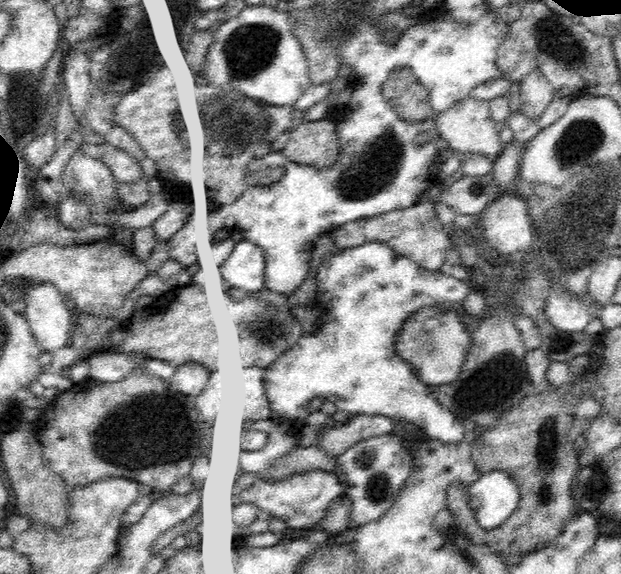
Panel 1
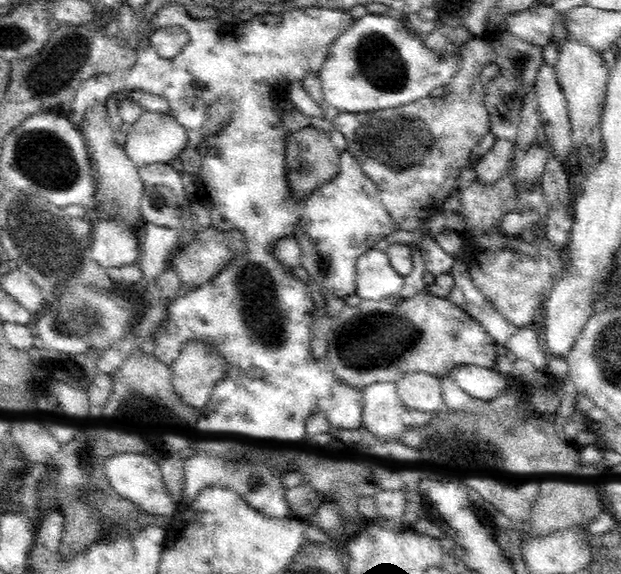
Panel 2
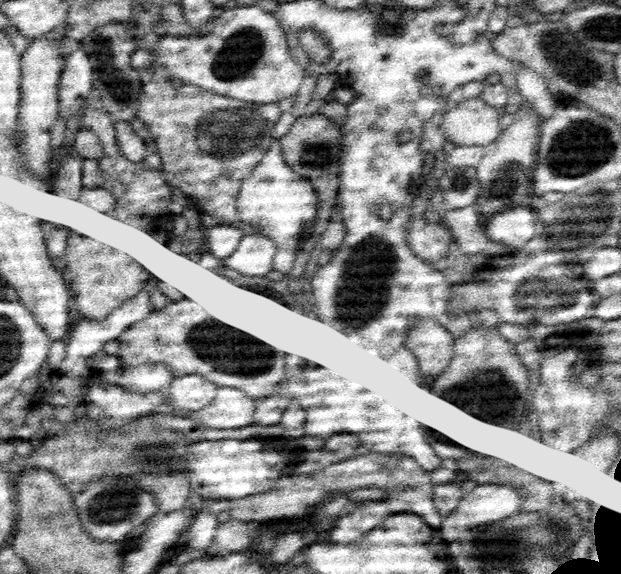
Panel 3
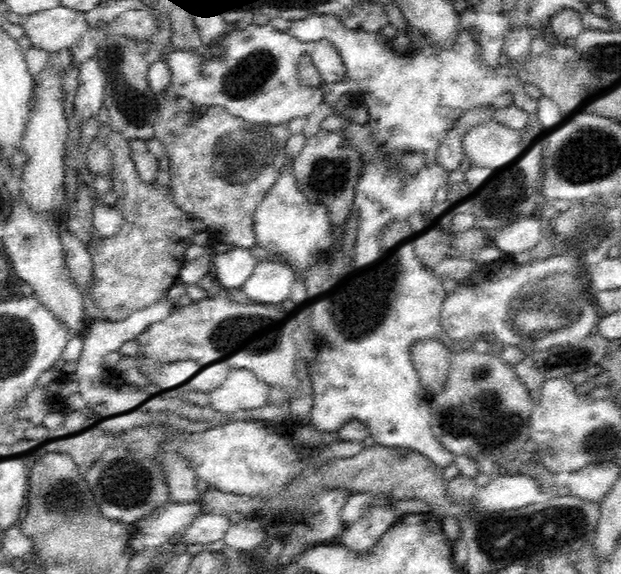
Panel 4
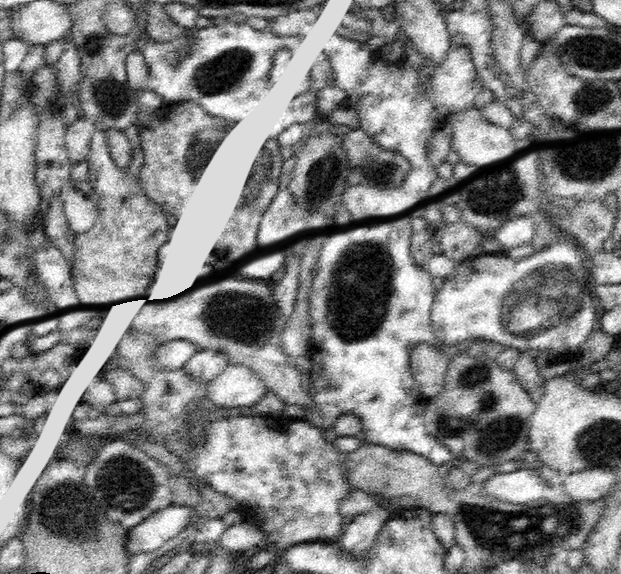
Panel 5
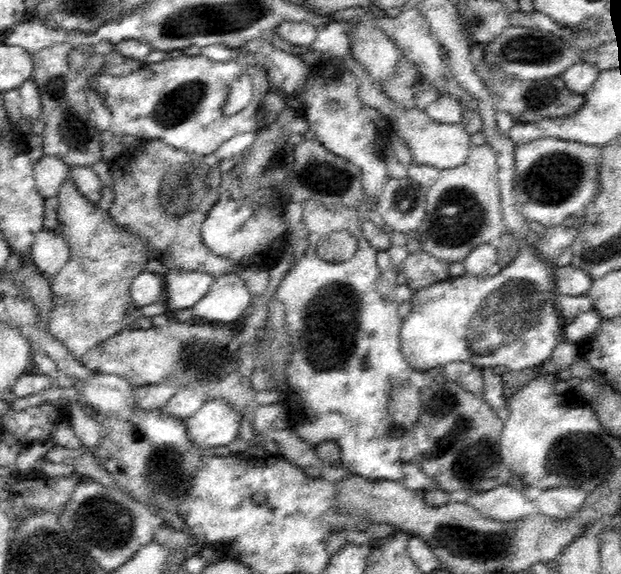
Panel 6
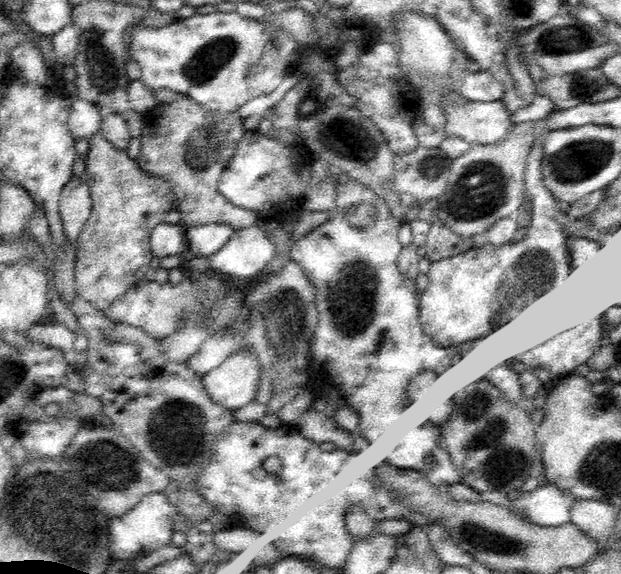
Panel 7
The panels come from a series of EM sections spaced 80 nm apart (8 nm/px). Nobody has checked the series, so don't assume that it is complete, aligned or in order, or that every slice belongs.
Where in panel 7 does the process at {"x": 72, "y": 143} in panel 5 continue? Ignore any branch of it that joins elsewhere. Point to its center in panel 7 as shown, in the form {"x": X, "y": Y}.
{"x": 85, "y": 119}

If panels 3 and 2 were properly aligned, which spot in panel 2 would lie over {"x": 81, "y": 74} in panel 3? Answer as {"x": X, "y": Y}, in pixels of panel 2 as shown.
{"x": 543, "y": 89}

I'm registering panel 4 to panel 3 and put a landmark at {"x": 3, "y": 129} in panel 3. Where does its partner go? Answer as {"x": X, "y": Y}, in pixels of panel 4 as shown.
{"x": 15, "y": 147}

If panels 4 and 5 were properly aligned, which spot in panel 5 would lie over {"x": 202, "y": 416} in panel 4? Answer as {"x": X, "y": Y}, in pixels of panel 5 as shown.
{"x": 197, "y": 413}

